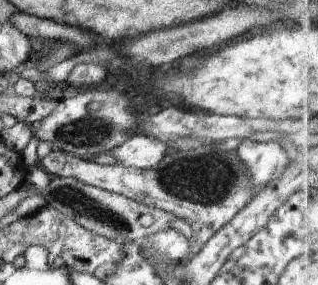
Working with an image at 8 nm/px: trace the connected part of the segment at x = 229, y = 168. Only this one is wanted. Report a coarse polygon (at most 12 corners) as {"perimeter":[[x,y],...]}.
{"perimeter":[[52,149],[39,165],[221,229],[254,196],[237,151],[151,169]]}

